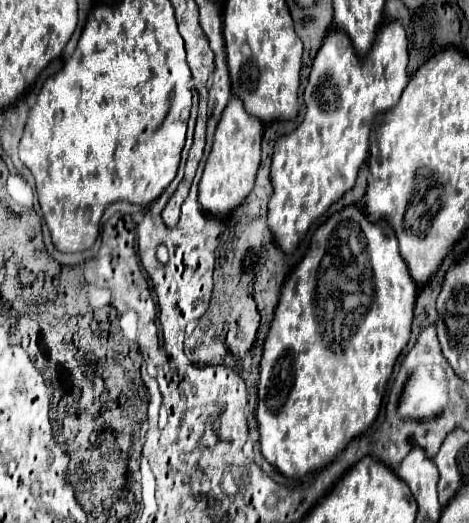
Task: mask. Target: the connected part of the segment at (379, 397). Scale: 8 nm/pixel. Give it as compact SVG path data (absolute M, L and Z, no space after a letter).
M349 205L349 207L343 207L341 211L333 213L325 223L321 223L317 227L317 231L311 237L307 255L291 271L291 275L285 279L285 283L281 287L275 317L271 321L267 339L263 343L261 377L259 377L259 387L257 387L259 389L257 423L259 423L259 435L261 435L261 453L275 469L279 469L287 477L305 477L305 475L309 475L309 471L319 471L325 465L329 465L347 447L347 443L355 435L363 433L375 421L381 401L383 401L387 379L391 377L393 365L411 335L411 321L413 321L411 303L415 303L415 297L417 297L417 283L413 281L407 263L401 259L395 231L385 219L369 221L369 217L363 209L359 209L357 205Z

